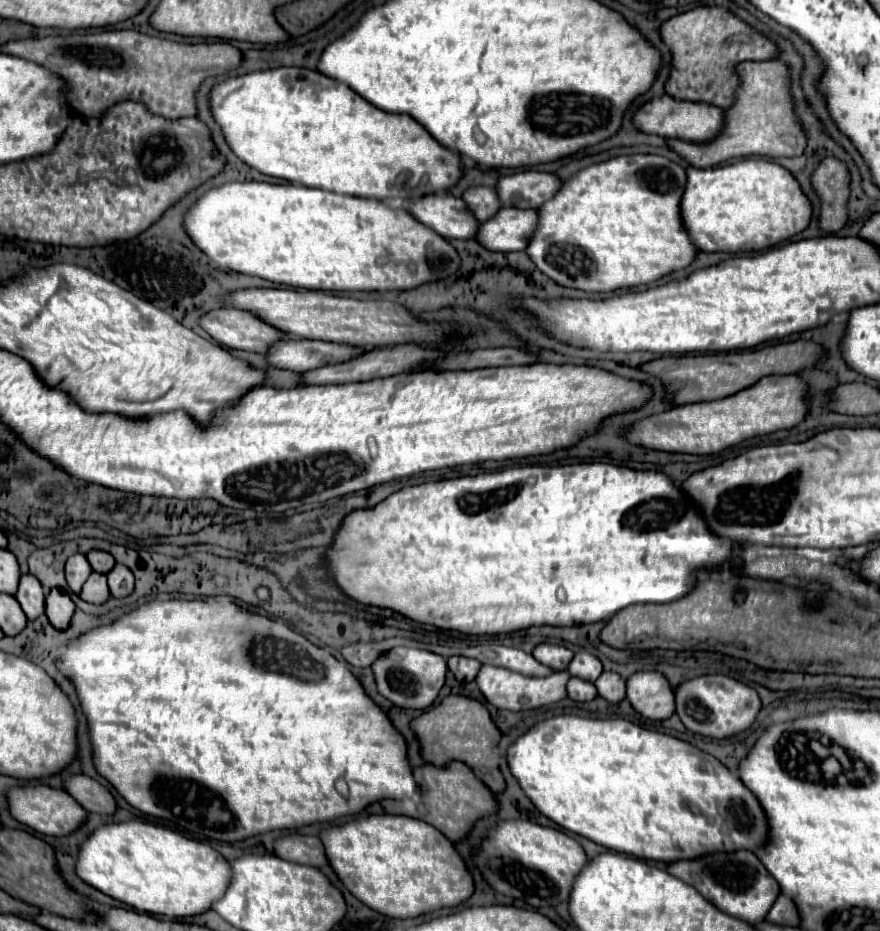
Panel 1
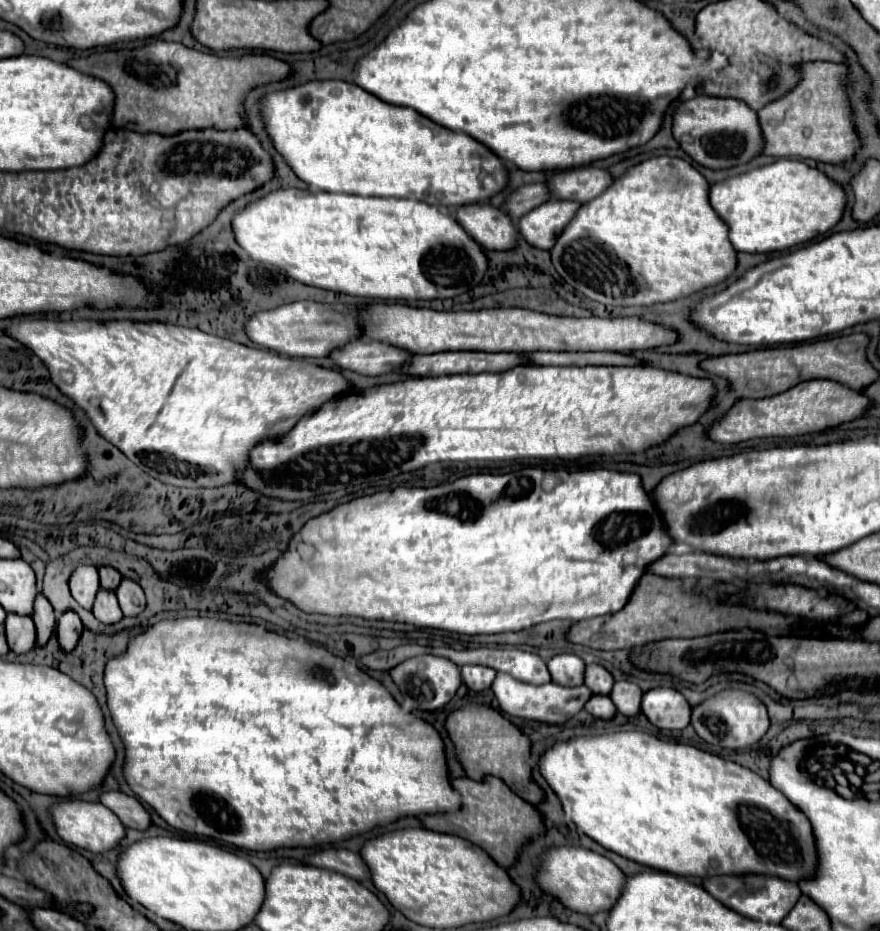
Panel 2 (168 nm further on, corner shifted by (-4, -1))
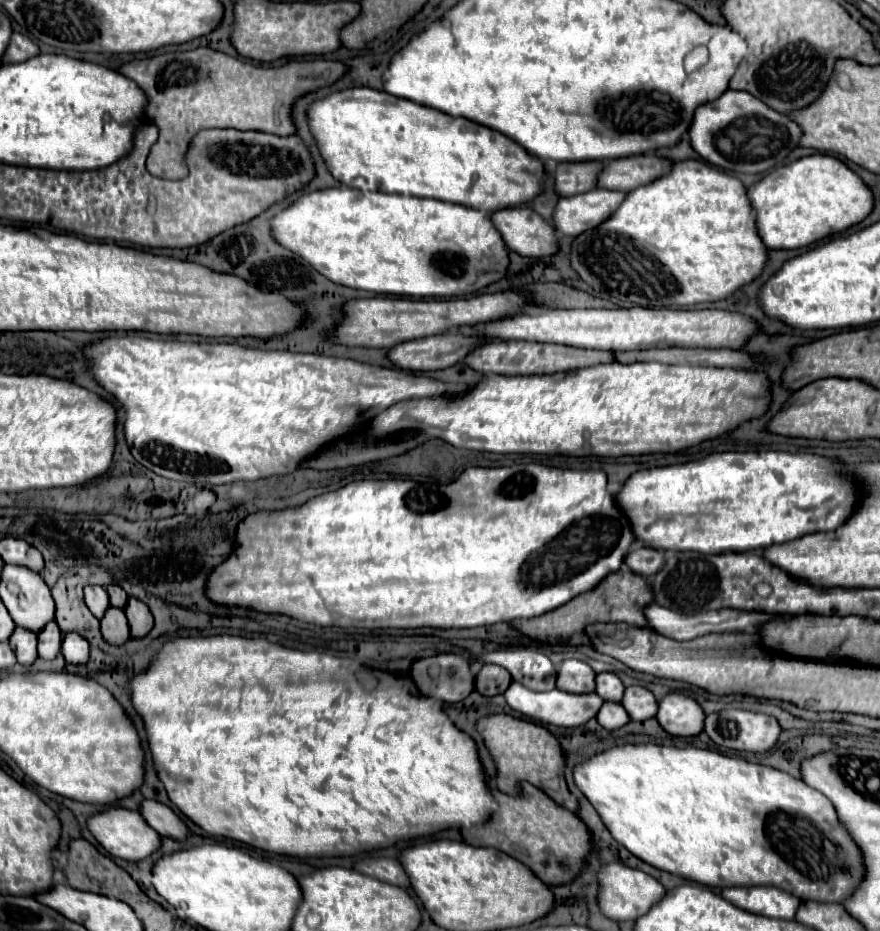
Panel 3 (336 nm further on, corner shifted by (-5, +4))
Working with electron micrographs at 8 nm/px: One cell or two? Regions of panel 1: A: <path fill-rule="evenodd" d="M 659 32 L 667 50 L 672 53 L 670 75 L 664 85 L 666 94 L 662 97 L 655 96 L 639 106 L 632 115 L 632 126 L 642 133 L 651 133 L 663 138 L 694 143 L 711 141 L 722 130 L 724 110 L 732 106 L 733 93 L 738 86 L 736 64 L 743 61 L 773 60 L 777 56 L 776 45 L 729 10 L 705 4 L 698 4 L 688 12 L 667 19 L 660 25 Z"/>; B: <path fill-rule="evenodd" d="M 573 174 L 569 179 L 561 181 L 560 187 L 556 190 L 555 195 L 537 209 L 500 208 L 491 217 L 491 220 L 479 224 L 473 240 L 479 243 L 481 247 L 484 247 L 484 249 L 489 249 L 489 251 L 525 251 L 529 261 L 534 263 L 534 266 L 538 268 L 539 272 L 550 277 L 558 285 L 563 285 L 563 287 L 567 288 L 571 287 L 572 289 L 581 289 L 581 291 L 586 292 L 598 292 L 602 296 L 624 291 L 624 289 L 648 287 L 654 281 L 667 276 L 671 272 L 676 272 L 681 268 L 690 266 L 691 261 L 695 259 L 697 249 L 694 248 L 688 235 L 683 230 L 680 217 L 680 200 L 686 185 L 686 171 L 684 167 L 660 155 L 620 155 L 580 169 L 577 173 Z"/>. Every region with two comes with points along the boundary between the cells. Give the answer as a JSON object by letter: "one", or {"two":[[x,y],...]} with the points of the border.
{"A":{"two":[[666,94],[684,100],[707,102],[719,106],[723,110]]},"B":{"two":[[537,209],[536,222],[525,250]]}}

